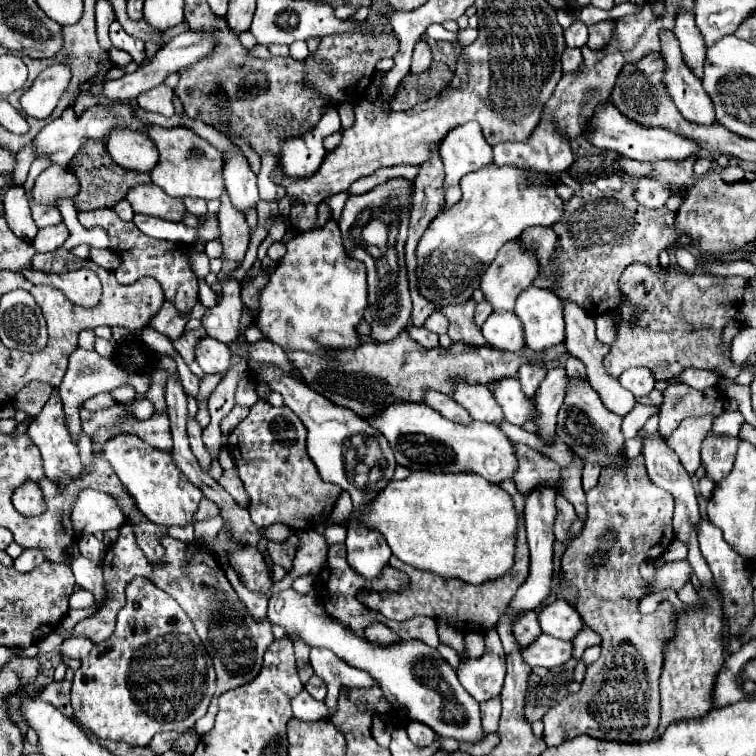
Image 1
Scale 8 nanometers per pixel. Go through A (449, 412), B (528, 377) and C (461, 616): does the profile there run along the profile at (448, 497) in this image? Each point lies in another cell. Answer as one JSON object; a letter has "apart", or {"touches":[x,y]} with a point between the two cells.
{"A":"apart","B":"apart","C":{"touches":[460,578]}}

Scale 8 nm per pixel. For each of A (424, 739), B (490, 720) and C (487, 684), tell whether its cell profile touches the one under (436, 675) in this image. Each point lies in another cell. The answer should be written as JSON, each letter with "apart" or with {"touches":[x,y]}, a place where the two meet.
{"A":{"touches":[418,721]},"B":{"touches":[480,719]},"C":{"touches":[465,689]}}

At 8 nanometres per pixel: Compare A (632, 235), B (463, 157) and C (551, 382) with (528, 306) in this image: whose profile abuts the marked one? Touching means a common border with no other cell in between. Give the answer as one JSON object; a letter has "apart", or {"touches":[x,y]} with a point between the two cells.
{"A":{"touches":[552,291]},"B":"apart","C":"apart"}

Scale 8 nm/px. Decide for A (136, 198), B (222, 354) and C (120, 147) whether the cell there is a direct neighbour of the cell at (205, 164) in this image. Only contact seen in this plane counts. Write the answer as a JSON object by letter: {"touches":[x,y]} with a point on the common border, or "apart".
{"A":{"touches":[165,191]},"B":"apart","C":{"touches":[155,148]}}

